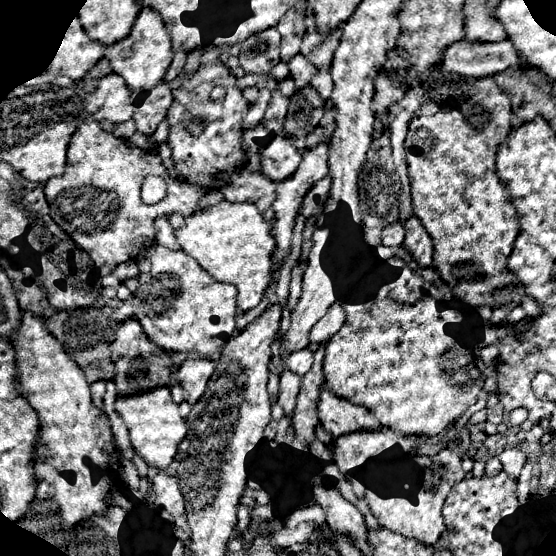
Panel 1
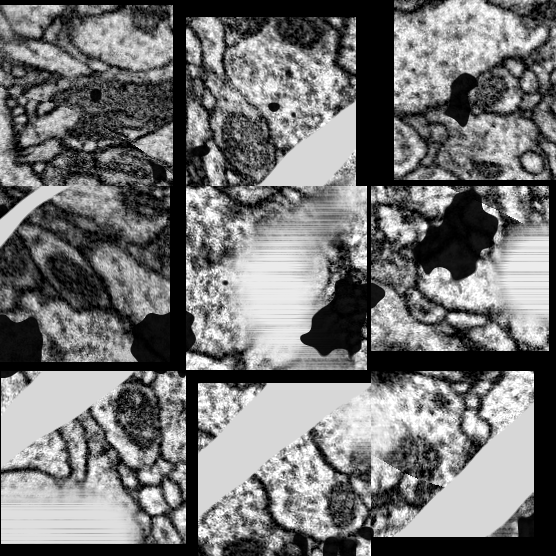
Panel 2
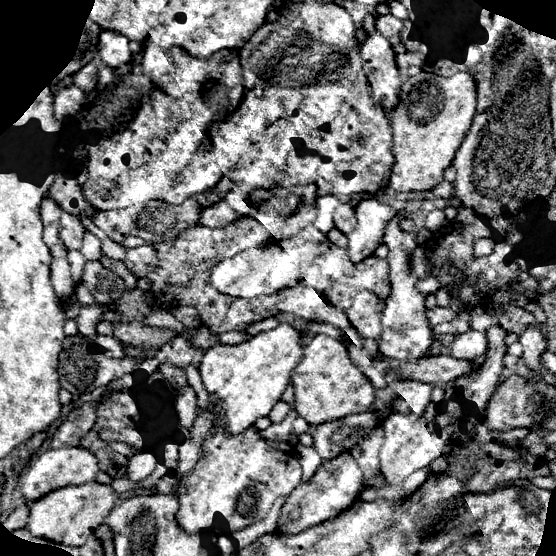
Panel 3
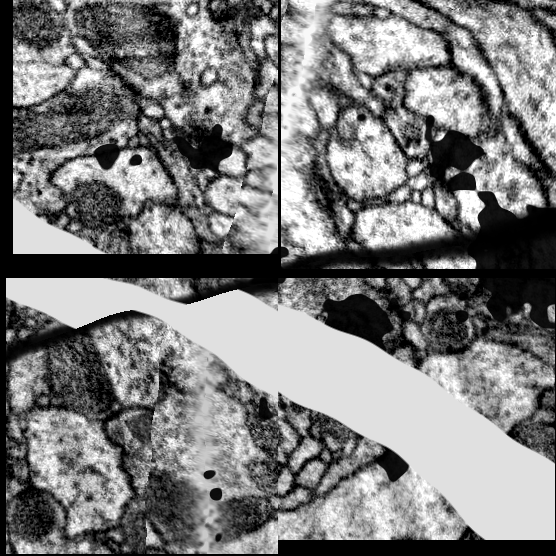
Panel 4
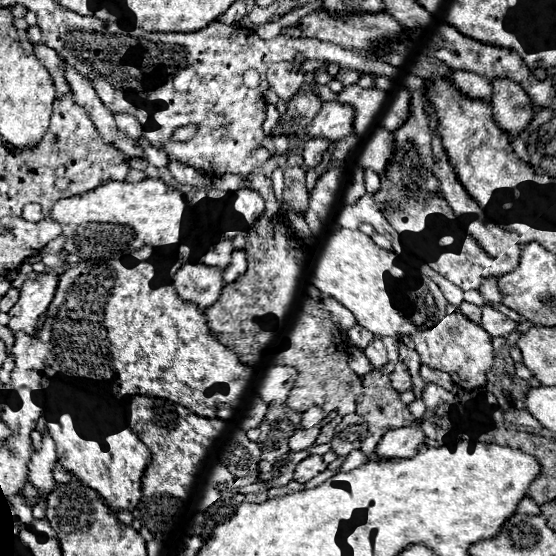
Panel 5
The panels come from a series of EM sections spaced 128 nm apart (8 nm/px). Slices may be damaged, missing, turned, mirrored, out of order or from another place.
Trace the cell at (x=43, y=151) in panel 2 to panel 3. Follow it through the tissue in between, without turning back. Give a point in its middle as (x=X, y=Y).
(x=533, y=343)

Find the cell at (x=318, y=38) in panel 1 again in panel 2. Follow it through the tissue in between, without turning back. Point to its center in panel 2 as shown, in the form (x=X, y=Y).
(x=554, y=53)

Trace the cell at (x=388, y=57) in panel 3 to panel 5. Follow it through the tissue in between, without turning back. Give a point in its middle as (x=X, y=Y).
(x=38, y=292)

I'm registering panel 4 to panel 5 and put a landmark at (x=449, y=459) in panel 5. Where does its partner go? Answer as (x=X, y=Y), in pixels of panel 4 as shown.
(x=457, y=368)

